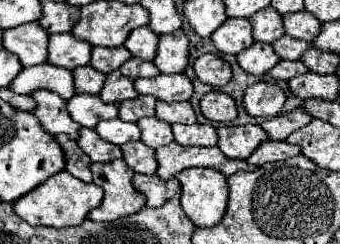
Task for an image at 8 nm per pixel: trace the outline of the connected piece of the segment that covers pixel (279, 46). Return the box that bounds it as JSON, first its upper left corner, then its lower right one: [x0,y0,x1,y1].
[272,35,310,61]

